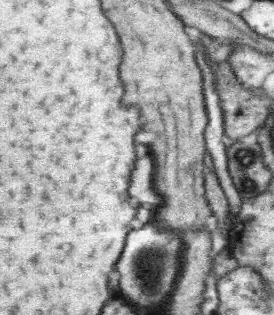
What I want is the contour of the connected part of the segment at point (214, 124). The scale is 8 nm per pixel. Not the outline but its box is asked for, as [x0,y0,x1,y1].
[196,40,244,215]

